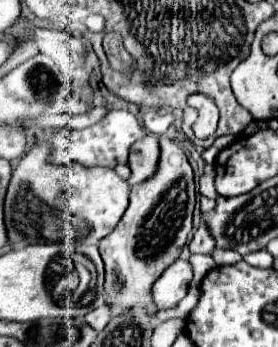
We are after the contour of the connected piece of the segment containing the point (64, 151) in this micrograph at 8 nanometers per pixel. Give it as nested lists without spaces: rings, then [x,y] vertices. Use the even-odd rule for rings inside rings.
[[[109,111],[103,121],[99,121],[93,127],[87,127],[83,131],[75,129],[55,129],[55,133],[49,137],[51,147],[51,163],[71,163],[77,161],[85,167],[115,167],[117,163],[127,163],[129,147],[131,143],[139,141],[143,135],[147,135],[145,127],[139,123],[139,119],[129,111]]]

